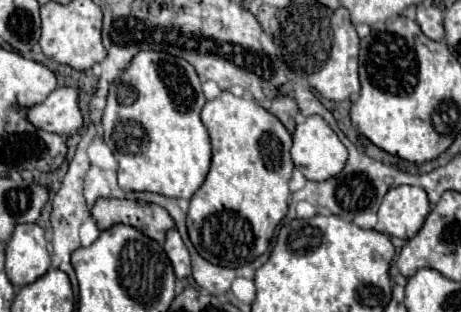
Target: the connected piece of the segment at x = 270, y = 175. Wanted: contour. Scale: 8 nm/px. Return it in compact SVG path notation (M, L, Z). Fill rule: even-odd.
M222 92L216 100L206 102L202 110L202 122L208 128L212 140L212 166L204 184L190 198L186 218L188 236L198 254L206 258L210 264L224 268L240 268L244 264L254 262L268 250L276 226L288 212L288 182L294 170L290 158L292 136L282 126L282 122L274 114L258 106L256 100L238 98L232 92Z

